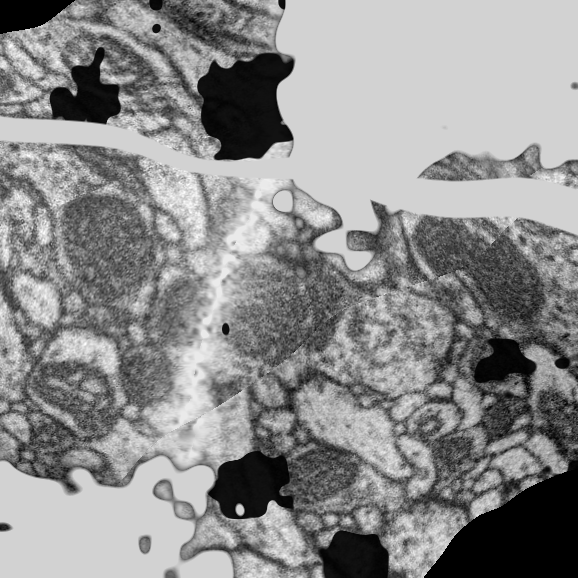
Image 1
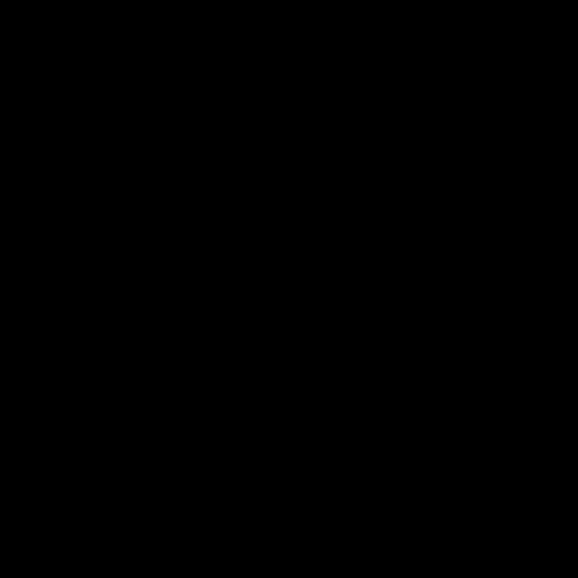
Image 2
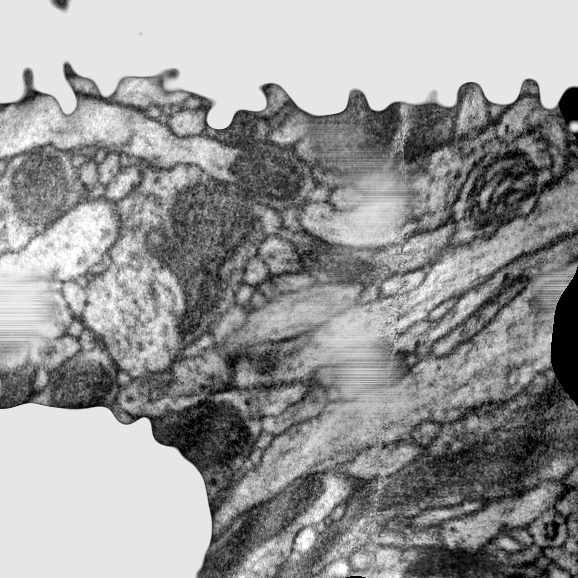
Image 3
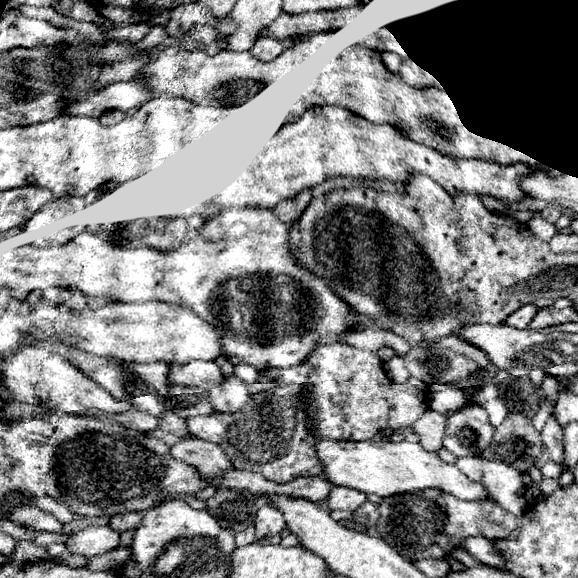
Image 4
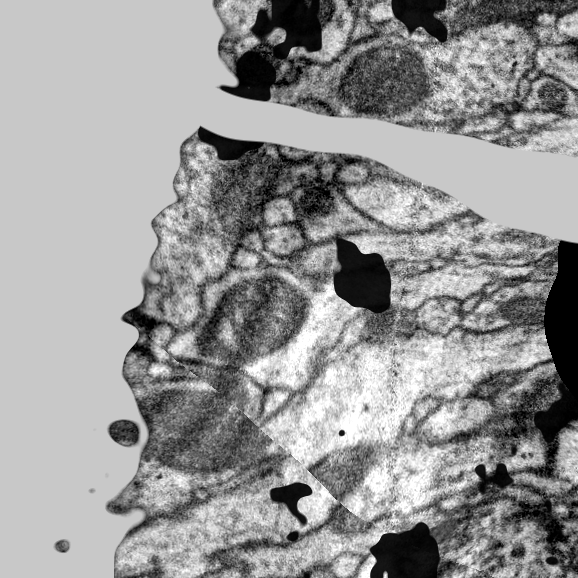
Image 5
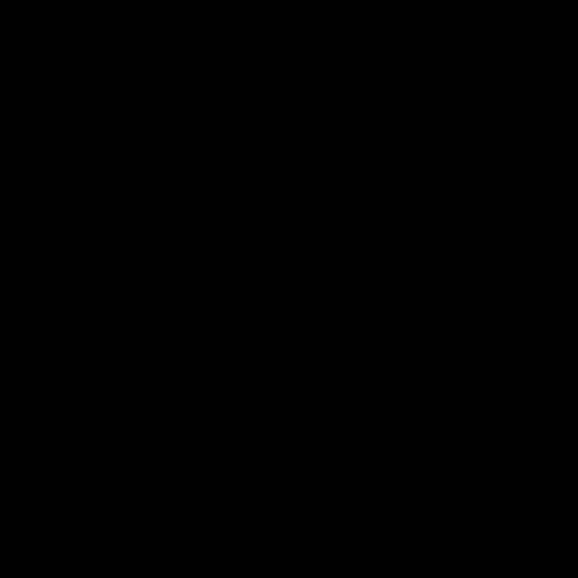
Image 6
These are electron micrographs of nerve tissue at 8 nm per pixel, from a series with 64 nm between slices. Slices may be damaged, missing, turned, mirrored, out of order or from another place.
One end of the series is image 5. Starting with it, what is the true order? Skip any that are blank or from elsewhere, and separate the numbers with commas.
5, 4, 1, 3

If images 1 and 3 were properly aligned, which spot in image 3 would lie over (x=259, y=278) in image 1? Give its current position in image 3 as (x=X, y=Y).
(x=234, y=239)

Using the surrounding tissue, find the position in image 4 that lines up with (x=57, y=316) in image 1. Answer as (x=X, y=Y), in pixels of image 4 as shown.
(x=121, y=533)

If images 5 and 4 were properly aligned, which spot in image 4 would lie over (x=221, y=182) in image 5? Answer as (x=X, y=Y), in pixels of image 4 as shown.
(x=283, y=436)

